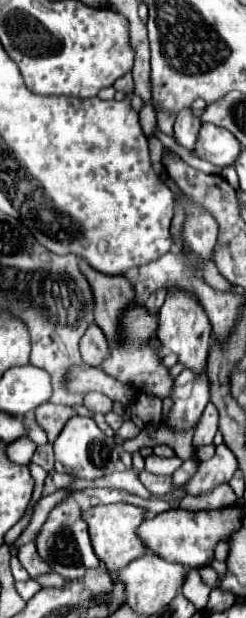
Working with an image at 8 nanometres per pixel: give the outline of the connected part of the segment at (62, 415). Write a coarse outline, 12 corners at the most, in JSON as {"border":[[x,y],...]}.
{"border":[[47,402],[35,408],[35,420],[53,442],[75,412]]}

